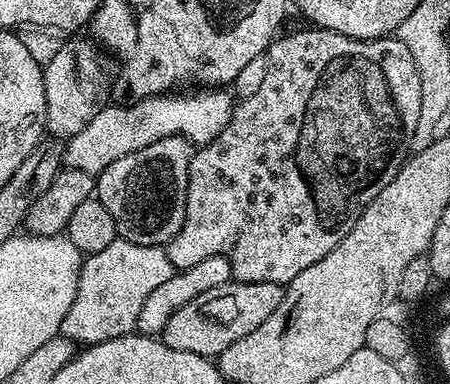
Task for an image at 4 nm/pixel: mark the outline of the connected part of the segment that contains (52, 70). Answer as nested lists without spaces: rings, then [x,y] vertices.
[[[77,37],[63,40],[56,55],[44,62],[45,132],[54,139],[69,139],[84,131],[84,127],[88,127],[88,123],[92,123],[92,119],[96,119],[96,115],[112,101],[112,77],[102,66],[103,54],[99,46],[93,40]]]

